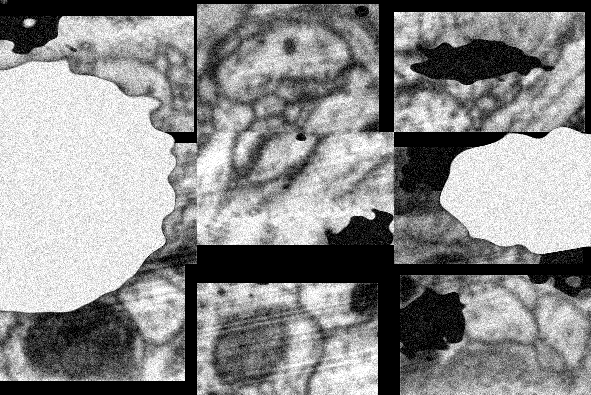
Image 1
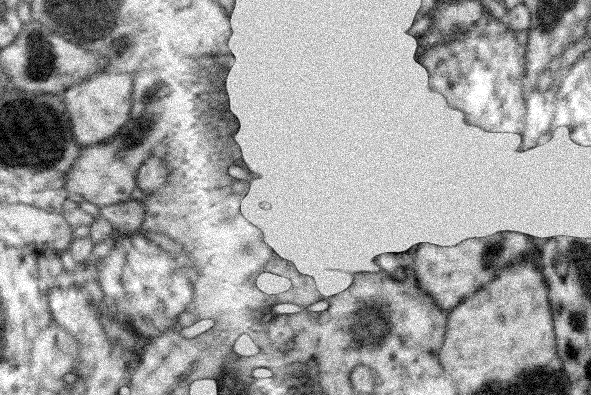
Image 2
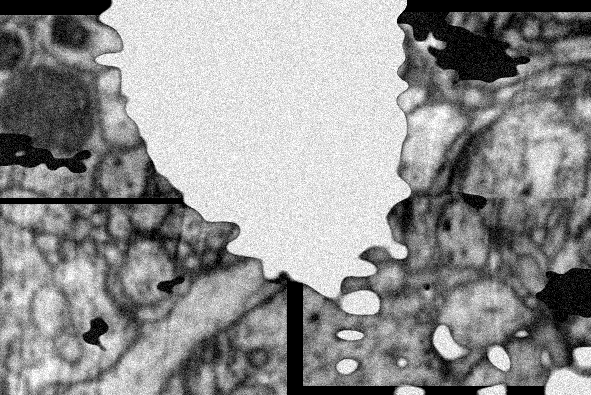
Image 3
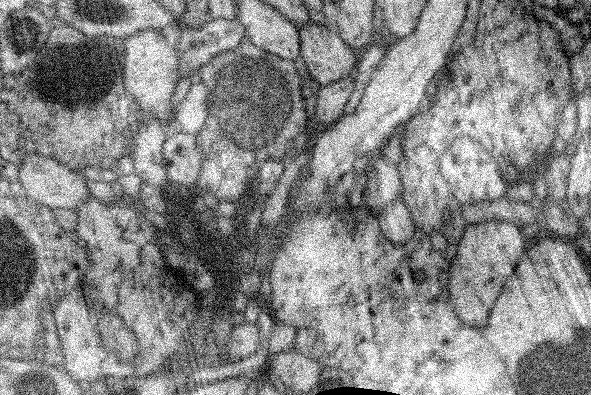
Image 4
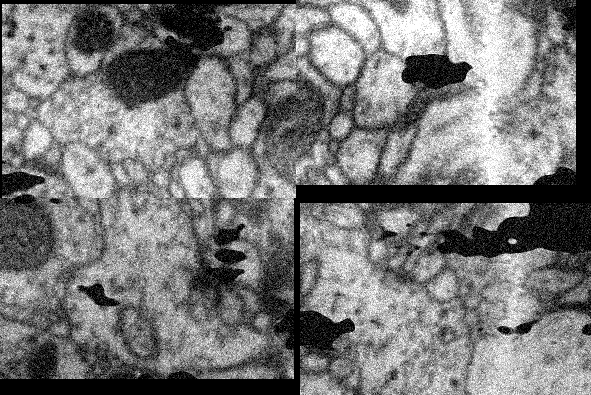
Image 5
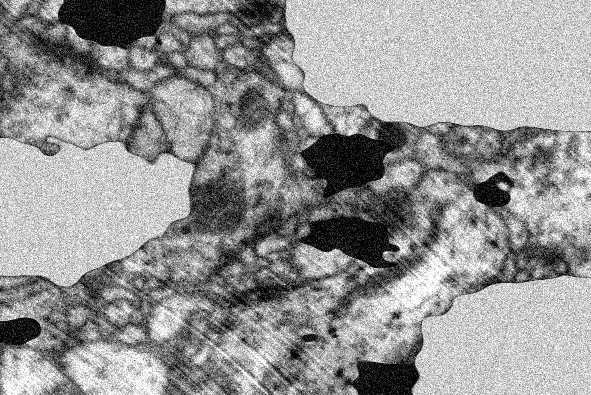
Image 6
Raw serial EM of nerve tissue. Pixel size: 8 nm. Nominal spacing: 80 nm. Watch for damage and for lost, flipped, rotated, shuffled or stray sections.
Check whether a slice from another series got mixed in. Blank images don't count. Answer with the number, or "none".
6

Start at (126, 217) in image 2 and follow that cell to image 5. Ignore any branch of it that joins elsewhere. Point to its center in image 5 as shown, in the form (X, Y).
(233, 174)

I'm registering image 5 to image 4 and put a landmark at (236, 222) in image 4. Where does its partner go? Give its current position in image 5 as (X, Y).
(270, 235)

